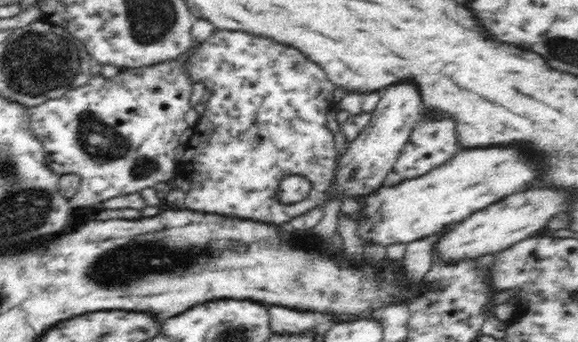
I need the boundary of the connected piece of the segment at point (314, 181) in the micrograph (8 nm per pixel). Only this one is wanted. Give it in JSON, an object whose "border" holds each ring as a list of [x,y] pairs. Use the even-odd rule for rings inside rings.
{"border":[[[243,31],[213,33],[199,43],[185,64],[185,72],[193,84],[203,82],[211,94],[188,139],[185,157],[179,161],[185,162],[187,173],[183,176],[190,181],[184,199],[185,209],[279,225],[321,206],[326,201],[325,193],[331,186],[337,165],[333,133],[327,128],[327,115],[334,107],[335,85],[327,79],[325,71],[293,47]],[[288,175],[300,175],[311,182],[311,191],[303,201],[285,204],[277,197],[280,181]]]}

